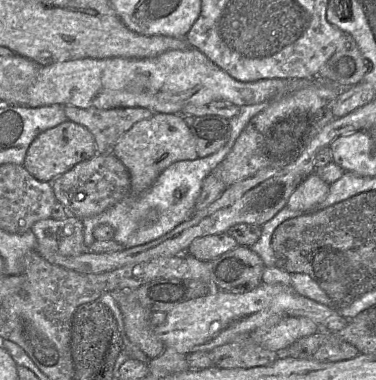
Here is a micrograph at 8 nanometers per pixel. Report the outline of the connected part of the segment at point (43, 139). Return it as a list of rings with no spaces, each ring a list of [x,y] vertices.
[[[70,120],[41,133],[30,145],[24,161],[25,169],[37,180],[51,183],[78,163],[98,154],[92,133]]]

